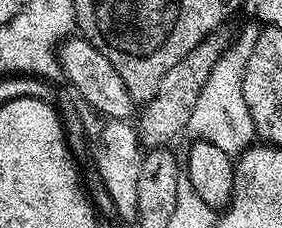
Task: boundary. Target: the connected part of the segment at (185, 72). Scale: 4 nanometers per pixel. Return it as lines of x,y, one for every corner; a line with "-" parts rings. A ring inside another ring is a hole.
223,27
209,33
201,43
192,47
192,51
188,51
188,55
184,55
184,59
180,59
180,63
171,67
168,75
164,75
164,79
160,79
160,87
156,87
156,95
141,106
136,117
138,140
143,148
163,148
178,133
180,135
186,133
188,119
192,119
194,101
200,99
200,91
204,91
204,83
208,83
208,75
212,75
212,67
232,44
232,33
228,30
229,28

